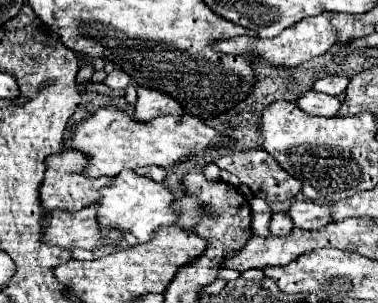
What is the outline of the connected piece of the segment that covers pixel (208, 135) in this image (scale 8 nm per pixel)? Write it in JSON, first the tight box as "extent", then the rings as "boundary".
{"extent":[70,107,230,177],"boundary":[[[102,107],[94,115],[84,117],[70,131],[72,147],[82,151],[88,159],[84,175],[114,177],[122,169],[136,169],[142,165],[166,167],[192,153],[204,153],[208,147],[218,143],[228,143],[230,139],[222,137],[218,131],[208,127],[202,119],[194,115],[164,115],[152,119],[150,123],[138,123],[120,107]]]}

